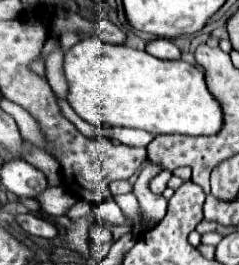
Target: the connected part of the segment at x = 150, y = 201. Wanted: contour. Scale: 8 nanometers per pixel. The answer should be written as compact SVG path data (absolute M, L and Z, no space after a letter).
M146 163L134 183L134 189L132 193L138 197L140 201L140 207L144 211L144 215L148 219L154 219L154 221L160 221L164 215L166 215L166 209L168 209L168 199L164 199L164 195L154 195L148 187L150 179L160 173L162 167L158 167L156 163Z

